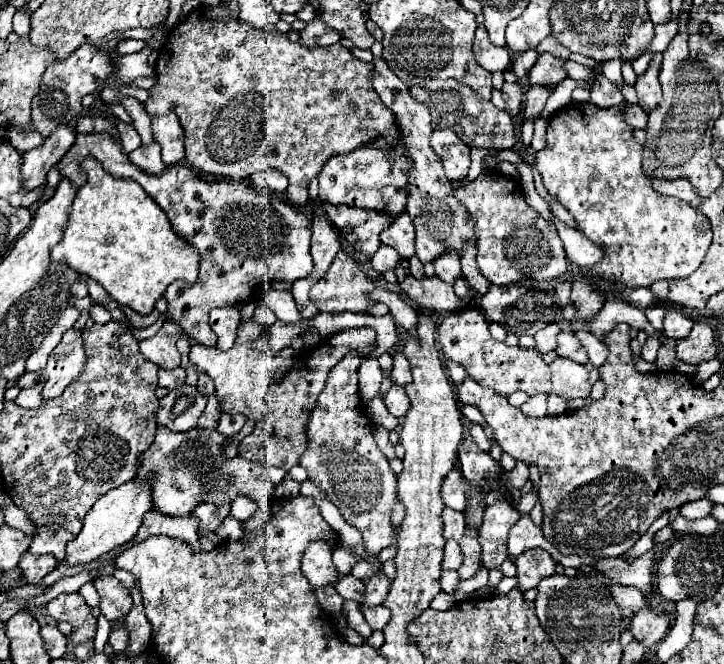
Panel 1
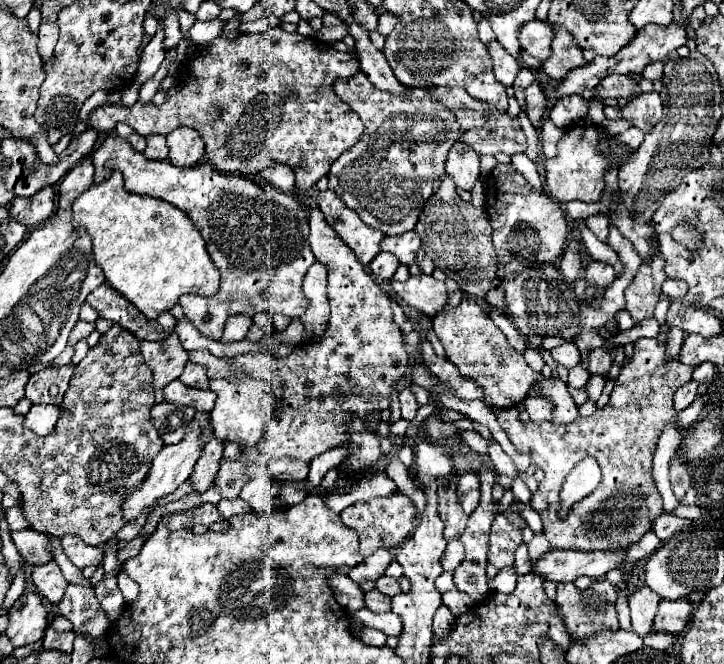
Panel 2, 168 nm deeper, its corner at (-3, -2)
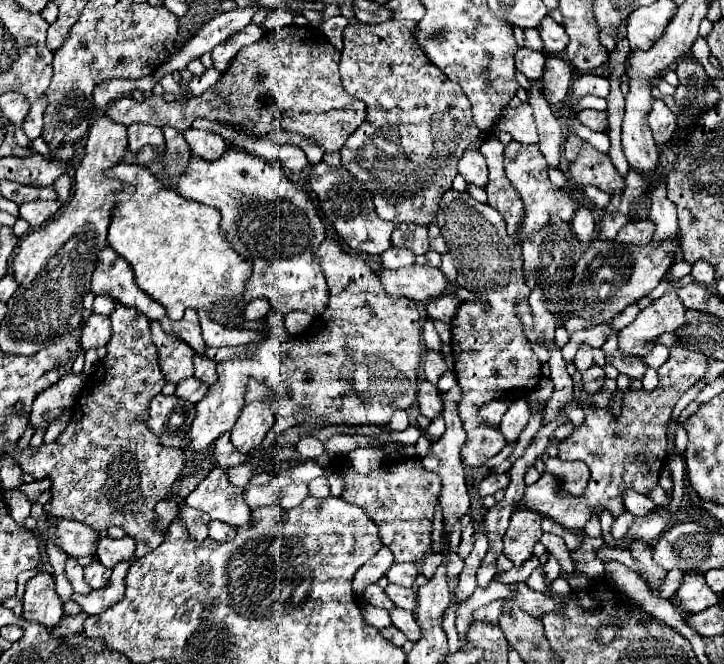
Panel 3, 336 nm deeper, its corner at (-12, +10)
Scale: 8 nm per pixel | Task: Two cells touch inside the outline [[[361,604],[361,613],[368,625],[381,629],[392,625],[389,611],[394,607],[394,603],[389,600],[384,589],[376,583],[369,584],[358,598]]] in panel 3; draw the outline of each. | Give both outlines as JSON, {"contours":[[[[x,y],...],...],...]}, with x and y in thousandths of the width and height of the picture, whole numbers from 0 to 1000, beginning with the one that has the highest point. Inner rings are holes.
{"contours":[[[[519,878],[510,880],[510,884],[506,884],[503,892],[497,895],[494,905],[497,910],[507,908],[512,910],[512,913],[537,920],[544,914],[544,908],[530,893],[530,887],[525,886]]],[[[501,908],[499,910],[499,923],[503,937],[515,943],[515,946],[526,947],[541,941],[537,919],[525,917],[512,913],[512,910]]]]}

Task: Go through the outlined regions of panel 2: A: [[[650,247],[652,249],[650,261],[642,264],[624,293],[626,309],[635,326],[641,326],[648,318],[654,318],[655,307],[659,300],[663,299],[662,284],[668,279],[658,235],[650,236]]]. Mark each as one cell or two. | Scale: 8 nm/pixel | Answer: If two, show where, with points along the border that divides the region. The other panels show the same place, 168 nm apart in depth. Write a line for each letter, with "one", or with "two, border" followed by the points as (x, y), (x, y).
A: one

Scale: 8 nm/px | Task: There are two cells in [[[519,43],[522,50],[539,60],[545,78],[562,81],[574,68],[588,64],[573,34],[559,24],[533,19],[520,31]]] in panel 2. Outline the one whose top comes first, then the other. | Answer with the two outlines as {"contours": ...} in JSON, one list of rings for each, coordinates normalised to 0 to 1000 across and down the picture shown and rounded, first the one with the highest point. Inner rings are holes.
{"contours":[[[[736,29],[725,36],[717,50],[717,65],[721,75],[727,75],[736,87],[744,90],[747,98],[762,81],[762,60],[765,48],[758,33]]],[[[762,36],[765,57],[762,60],[762,81],[760,87],[749,96],[747,108],[753,107],[753,117],[765,117],[776,122],[793,107],[812,96],[805,83],[805,75],[794,62],[794,56],[787,45],[772,36]]]]}

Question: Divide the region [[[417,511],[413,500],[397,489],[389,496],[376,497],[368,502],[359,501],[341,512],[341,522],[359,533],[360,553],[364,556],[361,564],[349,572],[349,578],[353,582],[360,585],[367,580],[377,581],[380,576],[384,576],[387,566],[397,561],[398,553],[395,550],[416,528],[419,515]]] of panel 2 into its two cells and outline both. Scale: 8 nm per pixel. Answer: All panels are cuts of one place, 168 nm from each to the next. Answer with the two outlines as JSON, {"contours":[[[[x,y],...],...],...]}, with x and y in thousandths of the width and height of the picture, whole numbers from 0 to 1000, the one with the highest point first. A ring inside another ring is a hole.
{"contours":[[[[548,736],[537,747],[519,748],[508,756],[496,755],[477,765],[471,771],[470,783],[481,795],[490,797],[496,803],[497,833],[503,839],[510,839],[526,825],[548,828],[575,795],[579,776],[576,770],[570,753]]],[[[526,825],[512,837],[503,839],[499,849],[494,849],[482,861],[482,870],[493,881],[507,873],[521,875],[525,867],[530,867],[535,852],[548,845],[548,837],[547,830]]]]}

